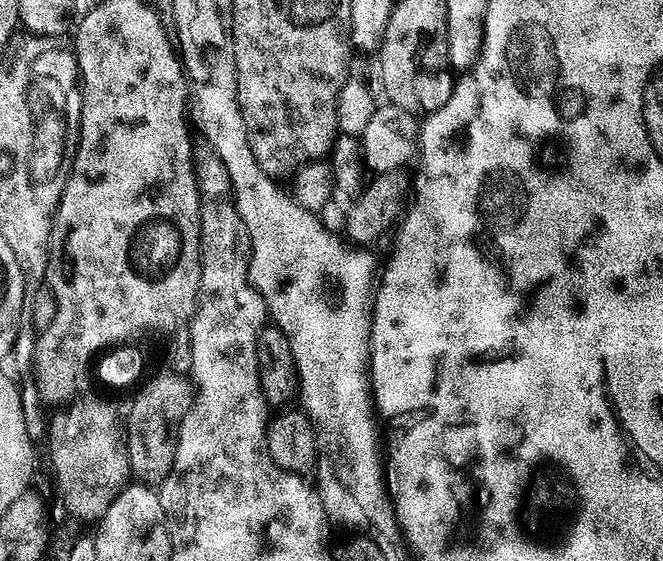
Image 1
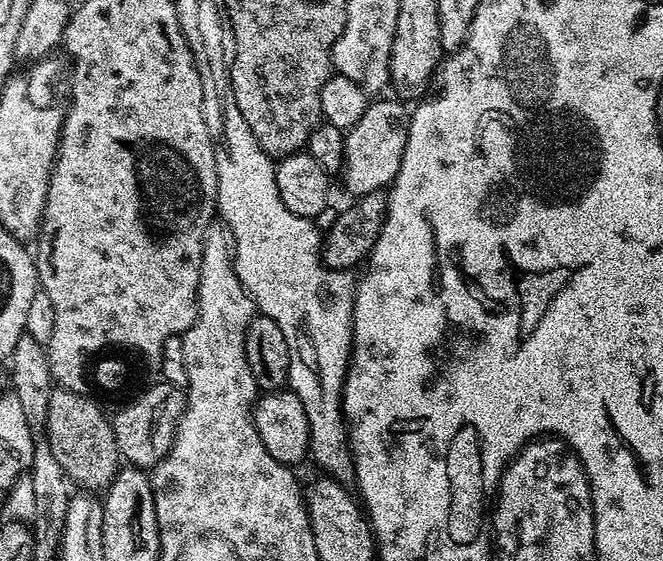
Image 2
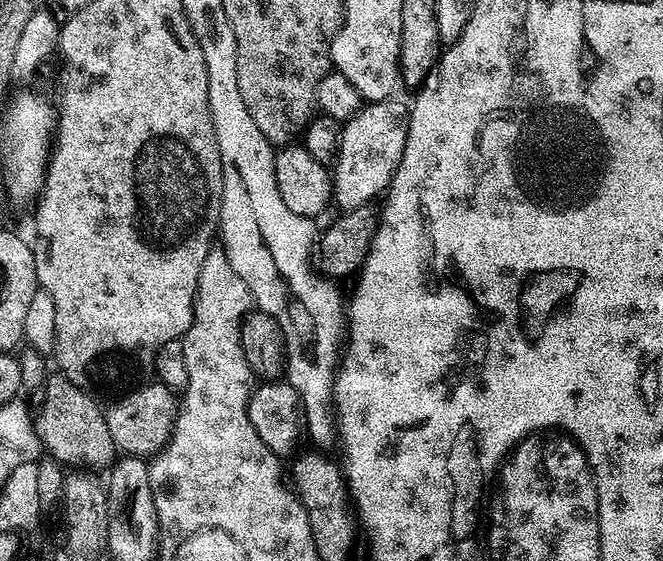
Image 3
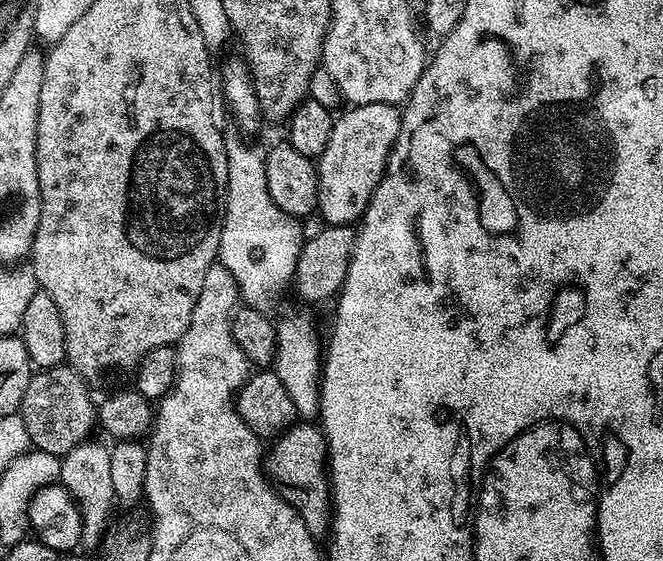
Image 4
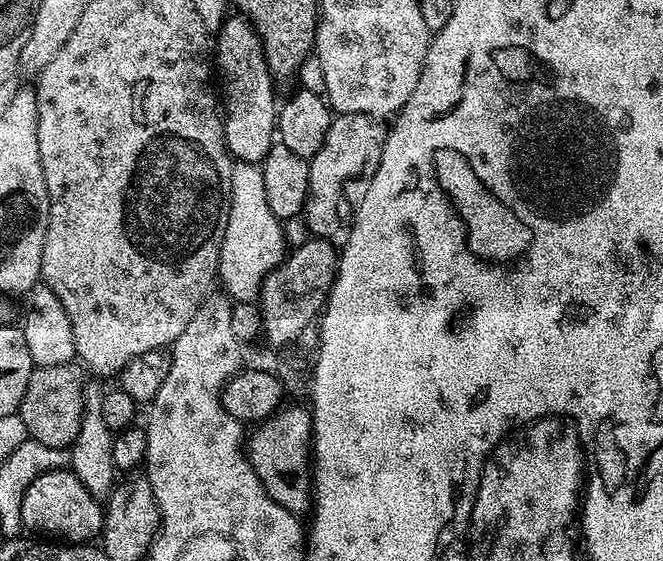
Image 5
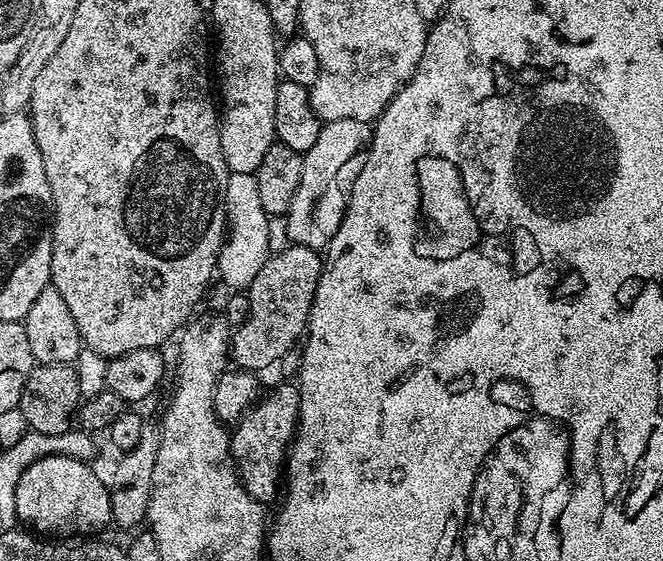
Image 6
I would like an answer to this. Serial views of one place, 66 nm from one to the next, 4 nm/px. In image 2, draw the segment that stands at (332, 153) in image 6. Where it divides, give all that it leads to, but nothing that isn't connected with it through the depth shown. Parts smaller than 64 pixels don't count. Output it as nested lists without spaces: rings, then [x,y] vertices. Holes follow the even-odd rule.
[[[376,98],[369,103],[367,110],[362,114],[362,118],[358,118],[358,122],[353,128],[347,129],[344,138],[344,167],[342,169],[342,177],[344,176],[344,184],[348,187],[348,192],[352,195],[352,198],[369,196],[372,192],[387,189],[402,166],[402,154],[406,150],[410,112],[407,107],[403,108],[405,105],[399,99],[380,99],[384,98]]]

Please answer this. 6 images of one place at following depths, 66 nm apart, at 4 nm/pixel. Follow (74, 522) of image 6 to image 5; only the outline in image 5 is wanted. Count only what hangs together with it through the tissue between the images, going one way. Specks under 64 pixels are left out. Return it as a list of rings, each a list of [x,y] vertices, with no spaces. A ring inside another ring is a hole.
[[[69,469],[49,470],[33,480],[22,500],[22,524],[36,534],[57,538],[69,543],[91,541],[103,529],[104,513],[101,501],[93,496]]]

